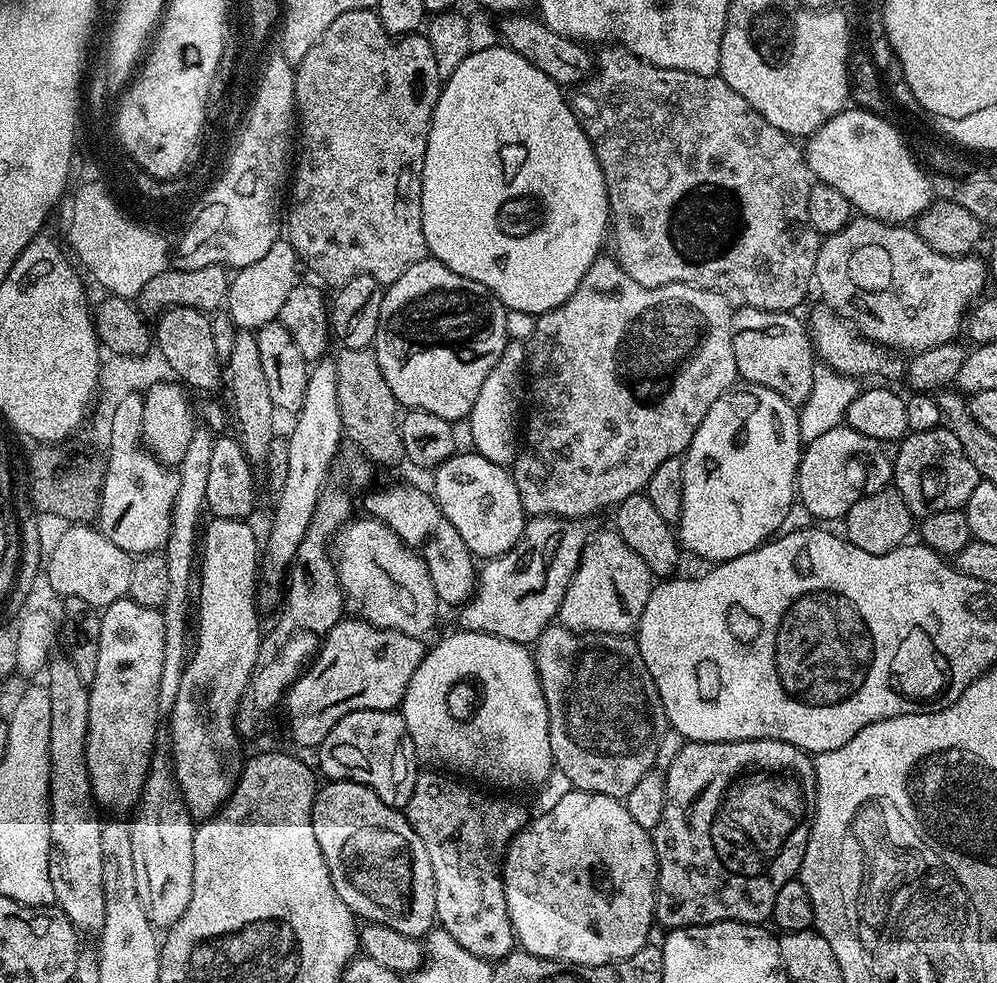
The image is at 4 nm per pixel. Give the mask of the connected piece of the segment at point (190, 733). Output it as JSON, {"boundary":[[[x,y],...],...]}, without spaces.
{"boundary":[[[230,518],[209,519],[208,529],[202,532],[202,559],[198,564],[198,588],[200,584],[200,629],[196,632],[196,649],[191,649],[176,697],[172,700],[172,717],[168,720],[168,732],[172,735],[170,755],[176,774],[176,787],[184,799],[184,805],[193,821],[203,822],[215,816],[232,796],[240,779],[242,737],[236,732],[235,712],[239,702],[249,691],[249,680],[258,658],[262,637],[258,609],[258,540],[248,520]]]}

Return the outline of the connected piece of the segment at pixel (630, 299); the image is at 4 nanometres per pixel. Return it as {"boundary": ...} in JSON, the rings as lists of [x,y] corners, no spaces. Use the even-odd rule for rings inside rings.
{"boundary":[[[607,254],[597,256],[596,261],[590,266],[590,270],[586,272],[586,278],[582,278],[578,290],[574,290],[574,294],[566,302],[562,302],[562,306],[558,306],[549,312],[543,312],[540,316],[535,317],[533,324],[536,325],[532,328],[532,341],[527,341],[526,344],[526,384],[530,392],[532,388],[532,409],[528,412],[528,424],[526,420],[522,428],[522,440],[523,443],[524,440],[528,443],[528,448],[521,447],[519,449],[510,471],[512,481],[518,486],[522,506],[529,517],[563,516],[565,520],[584,520],[589,518],[588,516],[594,515],[595,512],[602,511],[603,508],[609,507],[608,509],[611,509],[613,506],[621,504],[623,500],[630,498],[635,492],[644,492],[650,482],[650,474],[654,474],[654,470],[658,470],[658,466],[662,466],[662,462],[666,462],[666,458],[683,457],[698,430],[698,426],[702,426],[702,418],[706,418],[706,410],[710,410],[710,406],[714,406],[714,402],[718,402],[718,398],[722,398],[722,394],[729,391],[737,383],[736,356],[738,356],[738,349],[732,341],[732,313],[734,308],[726,298],[722,298],[722,294],[711,292],[705,288],[693,288],[691,284],[666,284],[663,288],[641,288],[638,282],[634,282],[634,278],[630,278],[630,274],[626,274],[626,270],[620,265],[619,259],[609,256]]]}

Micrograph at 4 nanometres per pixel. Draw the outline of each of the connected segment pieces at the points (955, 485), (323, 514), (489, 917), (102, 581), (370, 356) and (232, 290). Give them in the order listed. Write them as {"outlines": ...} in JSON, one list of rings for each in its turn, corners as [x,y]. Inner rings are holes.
{"outlines":[[[[947,426],[909,432],[899,441],[892,462],[892,478],[896,492],[902,494],[902,502],[906,502],[916,518],[942,514],[942,510],[963,509],[970,494],[974,494],[974,486],[981,481],[978,470],[966,458],[966,450],[962,450],[962,442],[954,438]]],[[[352,446],[345,447],[333,463],[331,483],[320,491],[314,518],[310,518],[310,526],[306,526],[306,534],[298,546],[296,557],[292,560],[292,567],[289,568],[286,577],[286,595],[282,600],[282,609],[284,608],[282,620],[293,629],[323,634],[329,632],[342,619],[342,613],[346,608],[344,591],[340,589],[340,582],[336,579],[334,556],[330,551],[330,545],[336,533],[353,519],[354,512],[352,512],[351,494],[336,484],[356,488],[370,483],[372,476],[367,470],[369,466],[369,461]]],[[[436,770],[421,771],[416,777],[414,794],[410,794],[406,815],[414,834],[422,838],[422,846],[426,846],[430,854],[430,866],[434,870],[436,883],[436,918],[439,927],[444,928],[446,934],[450,934],[450,938],[462,946],[462,950],[468,950],[470,954],[489,962],[499,962],[509,956],[518,944],[506,906],[502,865],[508,845],[519,832],[524,831],[530,815],[522,805],[512,800],[483,796],[467,788],[472,787],[467,783],[464,785],[459,782],[464,783]]],[[[76,522],[67,528],[70,529],[57,538],[52,557],[46,560],[46,582],[57,597],[82,598],[82,602],[97,610],[107,608],[115,600],[125,599],[130,590],[133,557],[126,550],[118,550],[110,538],[100,533],[99,527]]],[[[340,348],[335,353],[334,359],[336,369],[338,370],[338,414],[342,418],[342,426],[344,427],[344,436],[349,445],[355,446],[373,465],[381,464],[384,468],[396,468],[401,463],[405,463],[404,443],[402,442],[402,434],[400,433],[400,416],[398,415],[398,405],[394,394],[390,394],[390,386],[386,382],[385,376],[382,374],[382,366],[378,366],[378,358],[372,348]]],[[[278,238],[258,262],[250,262],[250,266],[239,269],[229,279],[226,313],[240,330],[255,330],[266,326],[271,320],[279,317],[282,302],[286,302],[290,290],[298,282],[296,276],[298,257],[294,246],[287,238]]]]}

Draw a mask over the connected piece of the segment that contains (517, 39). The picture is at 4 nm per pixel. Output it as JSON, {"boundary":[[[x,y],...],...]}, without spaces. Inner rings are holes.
{"boundary":[[[508,14],[499,21],[499,39],[522,58],[526,58],[542,74],[546,74],[555,84],[575,86],[583,84],[594,71],[593,53],[588,53],[583,43],[571,40],[560,32],[550,30],[536,14]]]}

